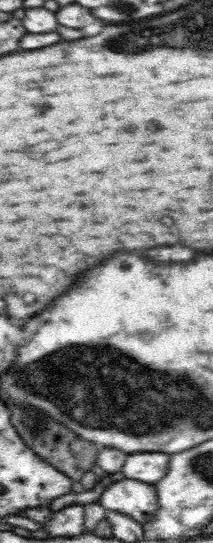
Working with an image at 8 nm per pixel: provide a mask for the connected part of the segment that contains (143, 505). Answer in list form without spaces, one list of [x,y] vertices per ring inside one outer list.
[[[126,477],[108,483],[98,501],[104,509],[124,512],[138,523],[147,520],[157,506],[153,484]]]

